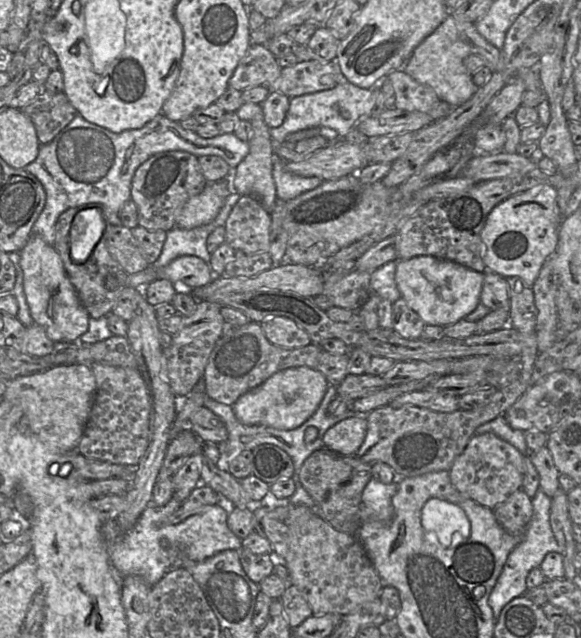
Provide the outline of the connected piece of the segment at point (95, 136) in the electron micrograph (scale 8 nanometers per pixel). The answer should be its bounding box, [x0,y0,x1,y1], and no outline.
[24,113,250,247]

